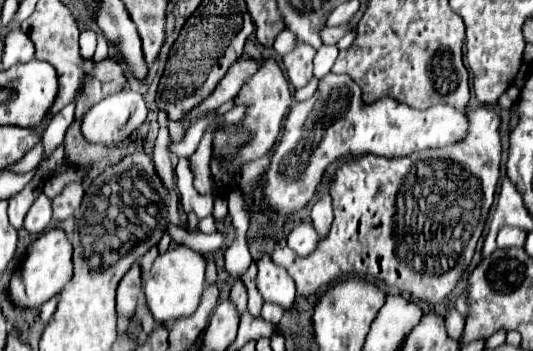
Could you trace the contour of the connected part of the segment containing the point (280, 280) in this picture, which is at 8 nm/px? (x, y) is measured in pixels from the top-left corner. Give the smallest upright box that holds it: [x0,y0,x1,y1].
[258,253,296,309]

